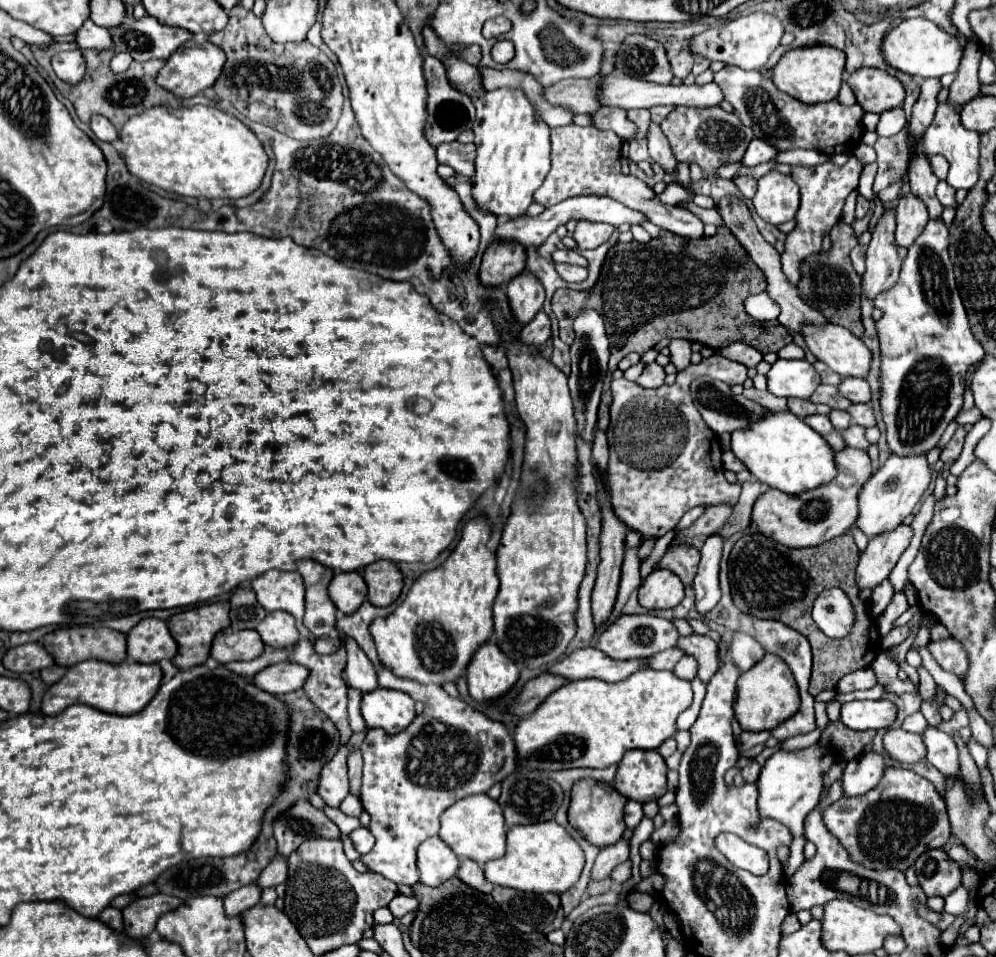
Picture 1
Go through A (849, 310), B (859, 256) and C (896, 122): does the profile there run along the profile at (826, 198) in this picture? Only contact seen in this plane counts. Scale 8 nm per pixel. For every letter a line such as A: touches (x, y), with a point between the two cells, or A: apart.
A: touches (801, 264)
B: apart
C: apart

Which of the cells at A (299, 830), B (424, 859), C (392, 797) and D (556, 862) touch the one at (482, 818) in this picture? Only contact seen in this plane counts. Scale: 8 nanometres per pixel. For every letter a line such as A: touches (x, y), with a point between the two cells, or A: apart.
A: apart
B: touches (449, 847)
C: touches (454, 803)
D: touches (505, 850)

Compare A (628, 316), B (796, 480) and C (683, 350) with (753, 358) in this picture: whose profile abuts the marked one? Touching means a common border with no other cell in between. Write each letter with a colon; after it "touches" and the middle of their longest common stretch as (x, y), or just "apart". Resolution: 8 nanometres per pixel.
A: touches (744, 344)
B: apart
C: apart

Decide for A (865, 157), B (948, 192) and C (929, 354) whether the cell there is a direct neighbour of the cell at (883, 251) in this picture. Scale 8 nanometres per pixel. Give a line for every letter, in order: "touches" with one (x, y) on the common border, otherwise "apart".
A: apart
B: apart
C: touches (897, 278)

